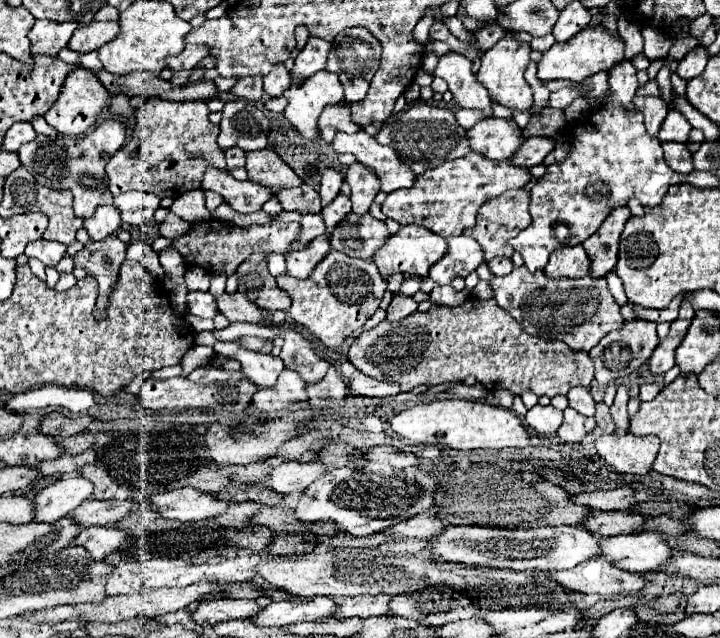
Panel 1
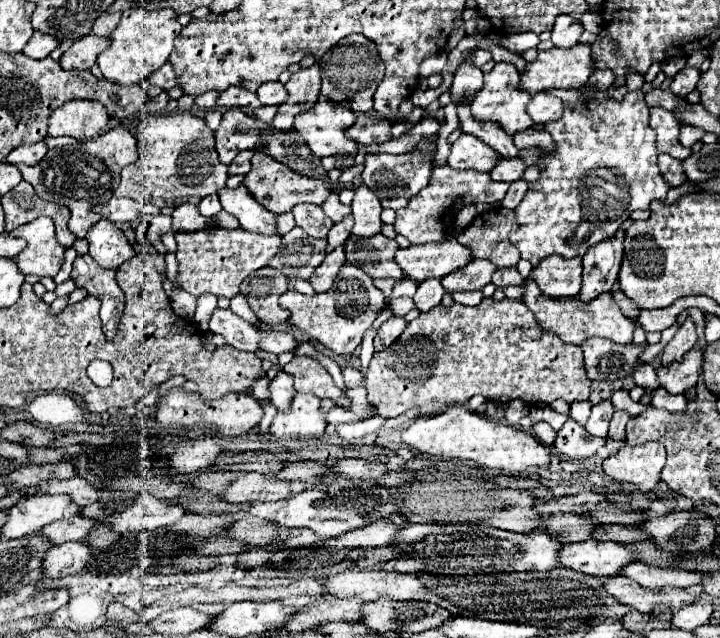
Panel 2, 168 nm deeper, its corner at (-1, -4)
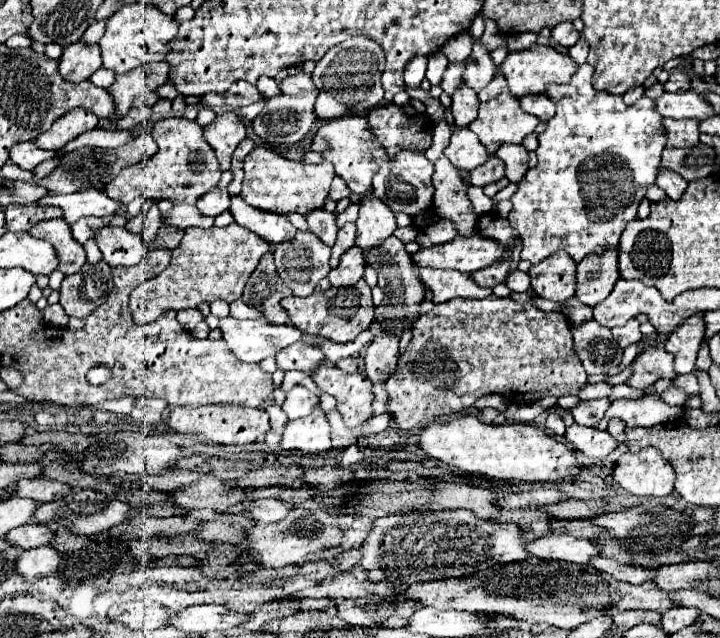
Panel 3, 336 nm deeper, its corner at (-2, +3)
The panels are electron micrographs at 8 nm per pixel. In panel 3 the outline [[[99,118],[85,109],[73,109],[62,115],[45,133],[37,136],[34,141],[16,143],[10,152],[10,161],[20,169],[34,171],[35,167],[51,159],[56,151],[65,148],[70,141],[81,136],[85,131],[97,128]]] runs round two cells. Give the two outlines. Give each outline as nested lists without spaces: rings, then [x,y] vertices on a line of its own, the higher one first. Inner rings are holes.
[[[73,109],[72,112],[62,115],[45,133],[34,139],[38,149],[56,152],[65,148],[70,141],[81,136],[85,131],[97,128],[99,118],[85,109]]]
[[[27,141],[16,143],[10,152],[10,161],[18,166],[20,169],[26,171],[34,171],[35,167],[54,157],[56,152],[49,152],[48,150],[38,149],[34,145],[34,141]]]

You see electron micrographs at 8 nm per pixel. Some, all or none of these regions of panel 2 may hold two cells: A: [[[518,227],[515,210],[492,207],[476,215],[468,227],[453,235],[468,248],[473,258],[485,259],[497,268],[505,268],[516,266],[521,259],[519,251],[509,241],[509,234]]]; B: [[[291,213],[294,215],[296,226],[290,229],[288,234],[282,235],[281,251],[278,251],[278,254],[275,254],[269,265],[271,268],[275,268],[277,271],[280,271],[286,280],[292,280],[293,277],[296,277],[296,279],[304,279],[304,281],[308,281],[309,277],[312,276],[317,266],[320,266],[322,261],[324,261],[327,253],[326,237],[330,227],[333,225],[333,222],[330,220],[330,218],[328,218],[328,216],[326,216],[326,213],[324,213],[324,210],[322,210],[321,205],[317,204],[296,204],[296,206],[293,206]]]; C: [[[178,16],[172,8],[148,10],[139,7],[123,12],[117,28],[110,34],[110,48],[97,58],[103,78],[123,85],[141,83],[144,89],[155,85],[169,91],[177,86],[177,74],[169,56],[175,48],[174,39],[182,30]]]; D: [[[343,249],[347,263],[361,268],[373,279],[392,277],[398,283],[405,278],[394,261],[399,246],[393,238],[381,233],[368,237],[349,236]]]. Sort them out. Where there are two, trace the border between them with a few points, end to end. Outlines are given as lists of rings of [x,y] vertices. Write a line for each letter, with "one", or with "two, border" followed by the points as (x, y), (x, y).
A: one
B: two, border (296, 225), (299, 225), (309, 235), (325, 239)
C: two, border (168, 61), (154, 71), (141, 83)
D: one

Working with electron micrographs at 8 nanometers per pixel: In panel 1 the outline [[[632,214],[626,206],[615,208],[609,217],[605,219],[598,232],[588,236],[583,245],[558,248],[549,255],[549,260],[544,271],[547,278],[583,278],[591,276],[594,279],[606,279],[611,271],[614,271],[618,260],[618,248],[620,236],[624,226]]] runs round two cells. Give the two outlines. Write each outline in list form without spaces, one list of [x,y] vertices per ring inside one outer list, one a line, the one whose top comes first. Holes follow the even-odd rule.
[[[627,205],[615,208],[605,219],[598,232],[594,232],[583,242],[583,249],[590,261],[588,276],[594,279],[606,279],[606,276],[614,271],[618,260],[620,236],[631,216]]]
[[[582,245],[558,248],[549,255],[544,268],[547,278],[583,278],[590,272],[590,261]]]

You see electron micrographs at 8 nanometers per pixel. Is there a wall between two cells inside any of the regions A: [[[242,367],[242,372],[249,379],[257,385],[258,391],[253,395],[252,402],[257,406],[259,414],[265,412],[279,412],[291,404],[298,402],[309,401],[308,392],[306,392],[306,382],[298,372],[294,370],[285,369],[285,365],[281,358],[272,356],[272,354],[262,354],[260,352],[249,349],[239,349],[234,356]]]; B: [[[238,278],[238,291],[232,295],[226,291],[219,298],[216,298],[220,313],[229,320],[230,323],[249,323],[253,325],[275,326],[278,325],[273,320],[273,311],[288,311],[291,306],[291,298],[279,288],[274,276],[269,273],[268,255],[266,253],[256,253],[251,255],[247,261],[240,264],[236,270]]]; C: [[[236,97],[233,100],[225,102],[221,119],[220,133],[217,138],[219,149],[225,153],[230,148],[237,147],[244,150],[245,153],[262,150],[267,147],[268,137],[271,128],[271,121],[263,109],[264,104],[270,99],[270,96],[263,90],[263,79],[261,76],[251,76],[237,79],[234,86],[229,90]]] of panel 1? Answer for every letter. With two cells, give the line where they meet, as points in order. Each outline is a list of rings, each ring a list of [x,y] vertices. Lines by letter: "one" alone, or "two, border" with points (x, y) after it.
A: two, border (286, 369), (277, 378), (273, 387), (258, 387)
B: two, border (237, 291), (242, 292), (260, 307), (271, 312)
C: two, border (235, 98), (252, 100), (262, 106)

